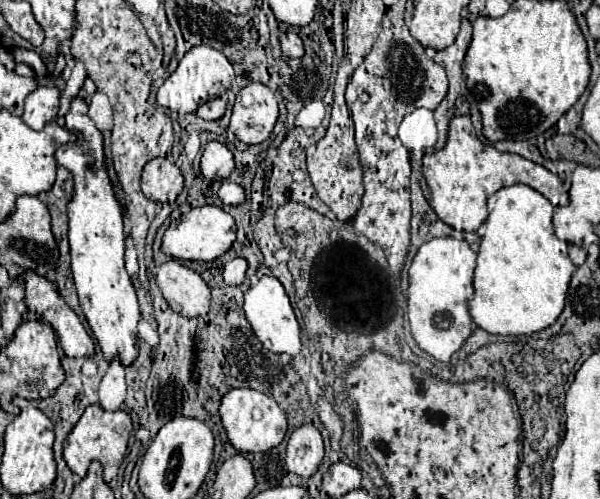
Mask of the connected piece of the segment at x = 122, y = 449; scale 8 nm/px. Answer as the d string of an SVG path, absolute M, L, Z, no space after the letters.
M90 405L80 421L74 425L70 431L66 445L64 445L64 459L70 467L72 473L78 477L86 477L88 465L98 459L104 467L104 481L110 483L118 475L118 467L126 455L126 445L128 445L128 435L132 431L132 419L126 411L104 411L100 405Z

